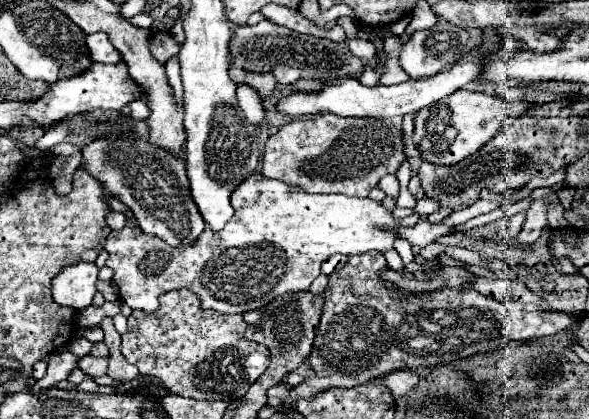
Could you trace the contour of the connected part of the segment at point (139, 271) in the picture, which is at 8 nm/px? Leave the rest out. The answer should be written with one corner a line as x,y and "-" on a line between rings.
255,174
231,194
235,216
225,224
219,236
205,230
191,248
179,250
171,248
157,236
145,234
135,222
127,222
123,230
113,230
107,236
107,266
115,272
113,282
119,288
121,300
133,310
155,312
161,294
167,290
189,288
201,298
203,308
211,308
219,314
245,314
283,294
309,290
311,282
319,276
321,262
331,254
339,252
353,256
371,250
387,252
393,250
397,238
407,240
411,246
425,248
451,234
451,228
501,208
505,196
507,194
495,194
491,188
485,188
481,190
479,200
467,208
453,210
437,224
419,218
415,226
403,228
383,202
369,196
307,194
299,188
287,188
287,184
279,180
267,180
261,174

